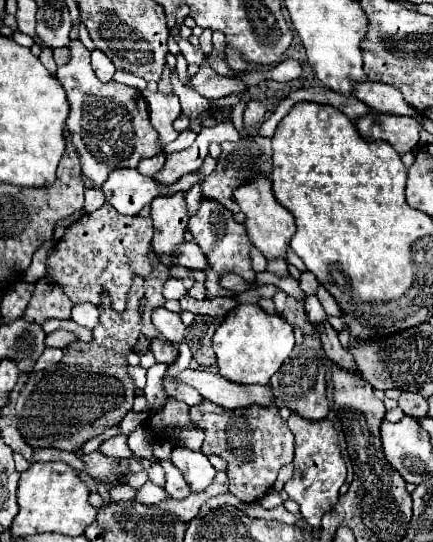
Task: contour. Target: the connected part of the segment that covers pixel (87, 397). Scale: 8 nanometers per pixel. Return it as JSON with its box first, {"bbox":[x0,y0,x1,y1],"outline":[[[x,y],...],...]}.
{"bbox":[17,277,145,451],"outline":[[[143,277],[133,279],[133,287],[129,291],[127,297],[127,307],[123,313],[117,313],[111,309],[111,303],[101,303],[99,313],[99,325],[97,325],[97,333],[95,339],[91,343],[81,343],[77,341],[75,347],[67,347],[65,349],[65,361],[67,363],[59,363],[53,367],[53,371],[49,373],[31,373],[27,383],[23,385],[19,399],[17,399],[17,429],[23,435],[25,443],[31,445],[33,449],[41,449],[41,447],[49,447],[49,449],[59,449],[59,451],[79,451],[83,447],[83,443],[87,443],[89,439],[101,435],[105,429],[117,425],[123,421],[123,417],[131,411],[133,401],[135,401],[135,385],[127,375],[127,353],[133,351],[139,333],[141,333],[141,313],[139,313],[139,305],[141,305],[141,297],[145,293],[143,289]]]}

